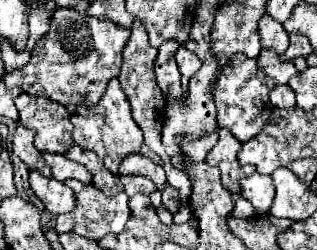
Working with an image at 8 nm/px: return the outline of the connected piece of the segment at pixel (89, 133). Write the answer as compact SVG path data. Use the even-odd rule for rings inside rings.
M113 78L109 82L109 86L107 86L101 102L97 102L97 106L77 106L77 110L71 114L71 124L75 126L73 142L85 150L95 152L103 160L105 168L113 174L117 174L121 160L127 154L139 152L139 148L143 144L141 128L131 118L131 106L129 106L117 78Z

